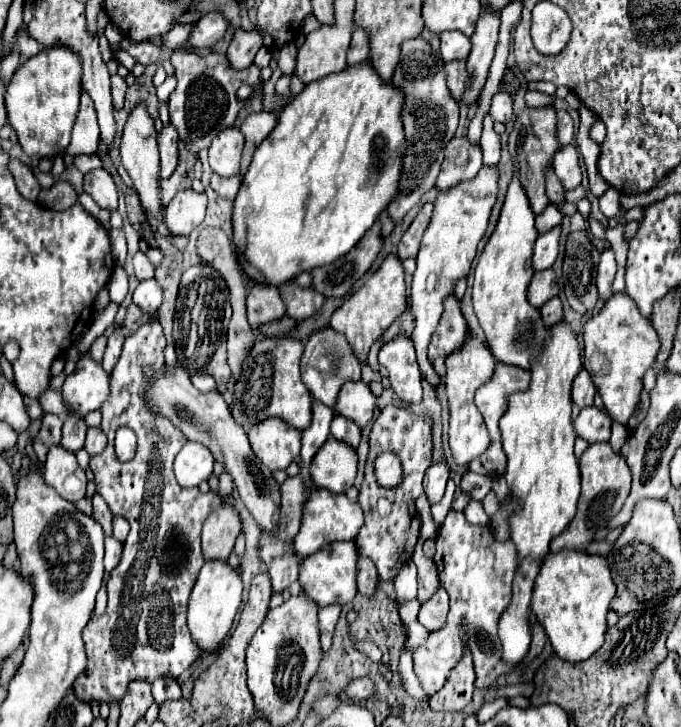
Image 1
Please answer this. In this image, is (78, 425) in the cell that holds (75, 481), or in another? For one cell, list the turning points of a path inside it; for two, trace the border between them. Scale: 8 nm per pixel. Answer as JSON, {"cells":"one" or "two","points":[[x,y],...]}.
{"cells":"two","points":[[60,444],[63,449],[66,449],[66,452],[75,454]]}

